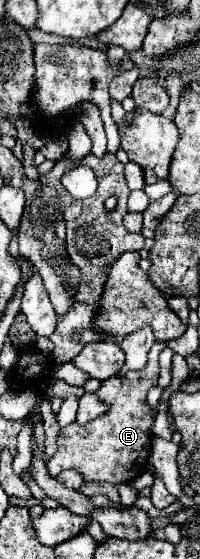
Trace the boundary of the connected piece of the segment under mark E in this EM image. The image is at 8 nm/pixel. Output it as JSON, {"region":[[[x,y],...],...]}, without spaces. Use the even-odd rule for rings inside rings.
{"region":[[[157,341],[149,351],[149,363],[143,371],[129,371],[125,377],[105,379],[101,387],[95,391],[101,403],[109,405],[101,417],[91,421],[87,427],[79,423],[71,423],[61,427],[57,437],[59,451],[45,463],[51,477],[57,477],[63,469],[79,469],[85,481],[109,481],[129,483],[147,467],[149,451],[151,451],[151,427],[153,427],[153,409],[147,403],[147,391],[157,385],[159,377],[159,353],[167,345]]]}

